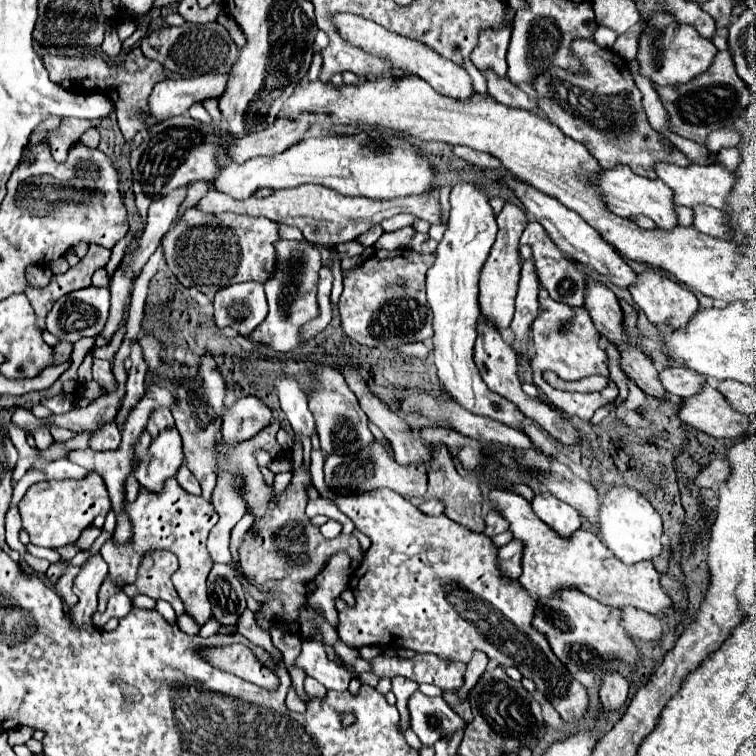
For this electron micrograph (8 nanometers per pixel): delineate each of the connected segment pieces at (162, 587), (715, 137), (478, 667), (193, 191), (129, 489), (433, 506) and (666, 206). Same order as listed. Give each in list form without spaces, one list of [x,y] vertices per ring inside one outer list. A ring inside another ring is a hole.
[[[167,550],[151,552],[149,556],[143,558],[139,578],[133,584],[125,586],[123,592],[129,598],[133,598],[135,594],[147,594],[153,600],[167,600],[175,608],[175,612],[181,616],[185,610],[183,610],[183,604],[179,602],[179,594],[171,584],[171,574],[178,567],[178,559],[173,553]]]
[[[721,128],[721,130],[715,130],[711,132],[711,136],[707,138],[705,146],[713,152],[719,152],[721,148],[725,146],[737,146],[741,140],[741,136],[735,132],[735,130],[729,130],[729,128]]]
[[[475,652],[473,654],[473,658],[471,658],[471,662],[467,664],[467,672],[465,672],[465,684],[459,688],[459,690],[463,690],[465,694],[477,684],[477,680],[479,680],[479,676],[485,672],[485,668],[487,668],[487,656],[485,654],[481,654],[481,652]]]
[[[197,180],[197,182],[191,182],[189,186],[187,186],[187,202],[189,204],[193,204],[195,200],[199,200],[207,190],[211,188],[211,184],[209,182],[203,182],[203,180]]]
[[[129,476],[127,482],[125,482],[125,498],[127,498],[127,502],[135,502],[137,500],[139,488],[141,488],[141,484],[135,480],[135,476]]]
[[[433,498],[433,500],[425,500],[419,508],[421,508],[421,512],[425,512],[429,516],[439,516],[439,514],[445,512],[445,502]]]
[[[621,164],[621,166],[615,166],[613,170],[605,170],[601,174],[601,178],[597,180],[597,186],[599,186],[609,210],[623,218],[633,218],[633,216],[641,214],[641,216],[651,218],[657,224],[657,228],[663,228],[663,230],[671,230],[671,228],[679,226],[675,202],[671,200],[671,188],[667,188],[667,184],[663,184],[663,180],[659,180],[659,178],[647,180],[643,176],[633,174],[629,166]]]

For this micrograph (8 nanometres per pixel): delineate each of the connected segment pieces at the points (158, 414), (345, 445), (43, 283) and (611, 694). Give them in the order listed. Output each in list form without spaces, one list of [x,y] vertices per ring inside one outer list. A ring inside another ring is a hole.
[[[157,408],[147,424],[147,432],[151,434],[151,438],[155,438],[155,434],[159,434],[163,428],[173,428],[173,416],[169,408]]]
[[[323,366],[315,370],[315,378],[317,378],[317,388],[309,398],[309,408],[317,422],[321,450],[325,454],[355,454],[361,448],[369,448],[369,444],[375,440],[369,430],[369,420],[365,412],[359,408],[355,394],[347,388],[343,376],[337,370]]]
[[[35,266],[27,269],[27,280],[29,280],[29,283],[34,288],[46,287],[52,276],[53,273],[47,266]]]
[[[617,672],[605,674],[601,690],[599,690],[603,710],[605,712],[619,712],[627,700],[627,690],[629,690],[629,682],[623,676],[619,676]]]

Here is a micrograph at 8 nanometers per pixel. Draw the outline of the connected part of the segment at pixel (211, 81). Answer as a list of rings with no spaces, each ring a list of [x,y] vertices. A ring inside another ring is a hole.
[[[205,74],[195,78],[167,78],[155,84],[149,96],[149,114],[155,120],[165,120],[183,114],[193,102],[221,96],[225,92],[227,74]]]

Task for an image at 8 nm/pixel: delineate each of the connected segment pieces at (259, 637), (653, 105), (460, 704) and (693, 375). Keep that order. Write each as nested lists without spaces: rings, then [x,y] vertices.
[[[247,608],[247,612],[243,612],[243,616],[237,620],[237,632],[243,634],[247,640],[251,640],[255,646],[261,646],[263,650],[269,652],[269,656],[275,660],[282,659],[282,653],[273,646],[271,636],[267,632],[263,632],[253,618],[253,612]]]
[[[631,60],[631,62],[629,62],[629,72],[631,72],[637,88],[639,88],[641,94],[643,94],[643,106],[645,106],[645,114],[647,114],[647,118],[649,118],[649,124],[651,124],[655,130],[671,130],[669,120],[667,120],[667,110],[663,108],[663,104],[661,104],[661,100],[659,100],[659,94],[655,92],[653,80],[647,80],[647,76],[641,74],[637,60]]]
[[[443,690],[443,698],[451,704],[451,708],[453,708],[467,724],[471,722],[473,712],[471,712],[471,704],[469,704],[467,698],[461,698],[461,696],[457,694],[457,690]]]
[[[677,366],[661,370],[659,380],[669,394],[675,394],[679,398],[693,396],[705,384],[705,378],[699,376],[697,372],[691,372],[689,368],[677,368]]]

